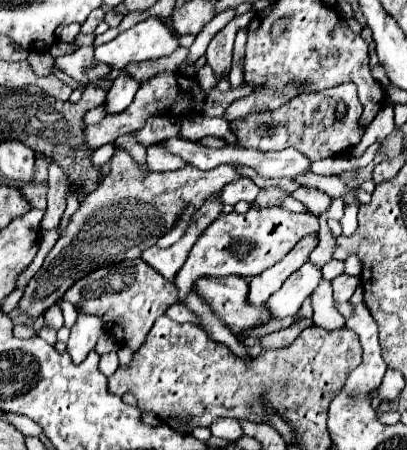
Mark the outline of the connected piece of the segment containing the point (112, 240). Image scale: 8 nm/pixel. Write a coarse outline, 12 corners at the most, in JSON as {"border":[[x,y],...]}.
{"border":[[114,147],[24,289],[32,321],[90,271],[136,259],[236,163],[142,171]]}

